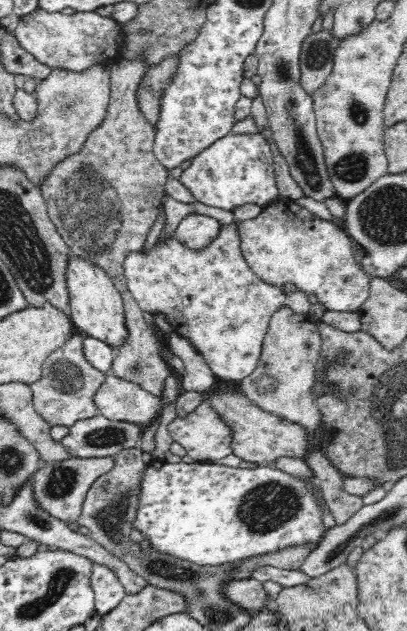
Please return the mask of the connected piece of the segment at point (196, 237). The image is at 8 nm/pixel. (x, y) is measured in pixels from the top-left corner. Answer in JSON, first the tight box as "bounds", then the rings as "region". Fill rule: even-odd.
{"bounds":[174,213,222,249],"region":[[[192,213],[179,222],[174,233],[188,247],[199,249],[216,238],[221,226],[222,224],[211,216]]]}

